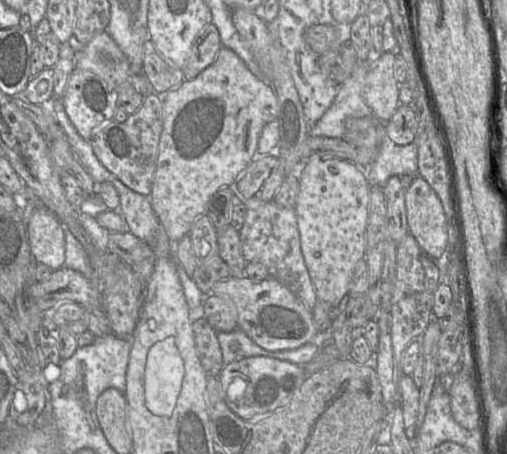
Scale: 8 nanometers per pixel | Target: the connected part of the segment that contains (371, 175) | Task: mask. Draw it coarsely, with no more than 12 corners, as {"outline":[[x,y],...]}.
{"outline":[[385,138],[377,158],[361,168],[370,185],[418,175],[416,142]]}

